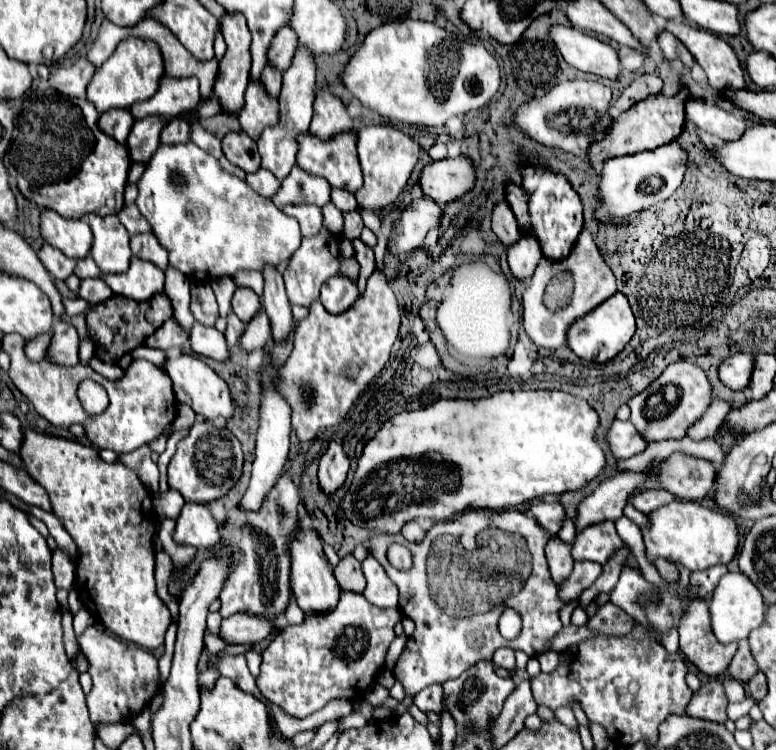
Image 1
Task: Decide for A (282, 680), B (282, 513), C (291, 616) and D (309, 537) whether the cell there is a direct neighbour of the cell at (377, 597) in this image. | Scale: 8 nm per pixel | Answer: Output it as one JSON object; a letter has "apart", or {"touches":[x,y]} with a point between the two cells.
{"A":{"touches":[376,605]},"B":"apart","C":"apart","D":"apart"}

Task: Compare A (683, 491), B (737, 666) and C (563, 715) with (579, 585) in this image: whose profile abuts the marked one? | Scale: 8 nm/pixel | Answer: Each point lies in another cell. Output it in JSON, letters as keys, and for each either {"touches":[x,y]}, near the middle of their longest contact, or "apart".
{"A":"apart","B":"apart","C":"apart"}

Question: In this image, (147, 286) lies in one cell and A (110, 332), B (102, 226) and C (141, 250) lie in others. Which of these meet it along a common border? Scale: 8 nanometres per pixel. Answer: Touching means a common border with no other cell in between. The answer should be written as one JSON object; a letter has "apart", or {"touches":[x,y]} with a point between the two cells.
{"A":{"touches":[135,299]},"B":{"touches":[120,271]},"C":{"touches":[149,261]}}

